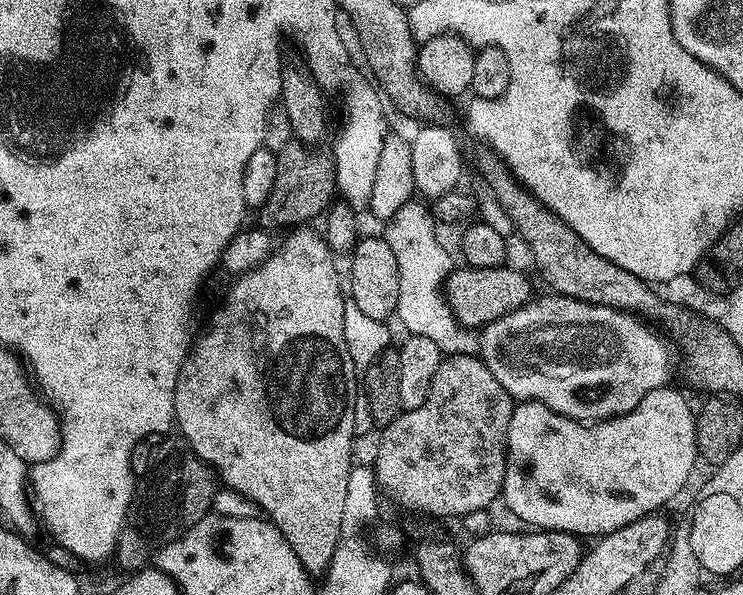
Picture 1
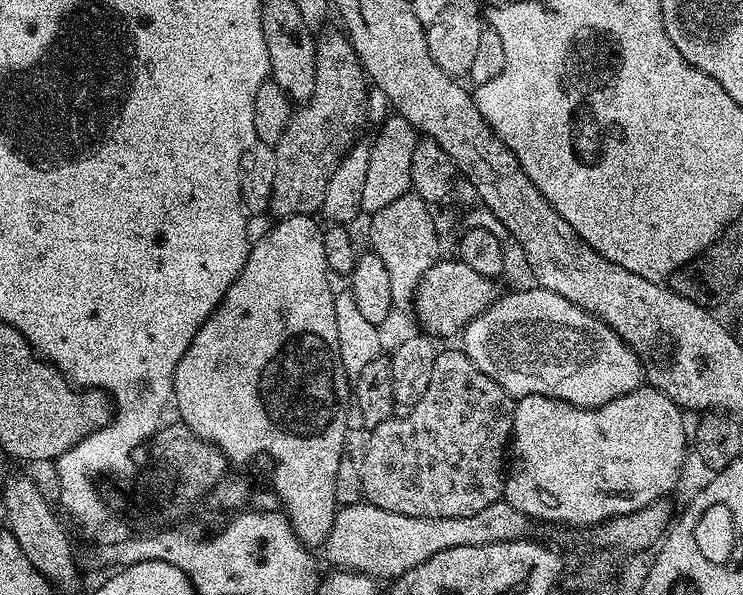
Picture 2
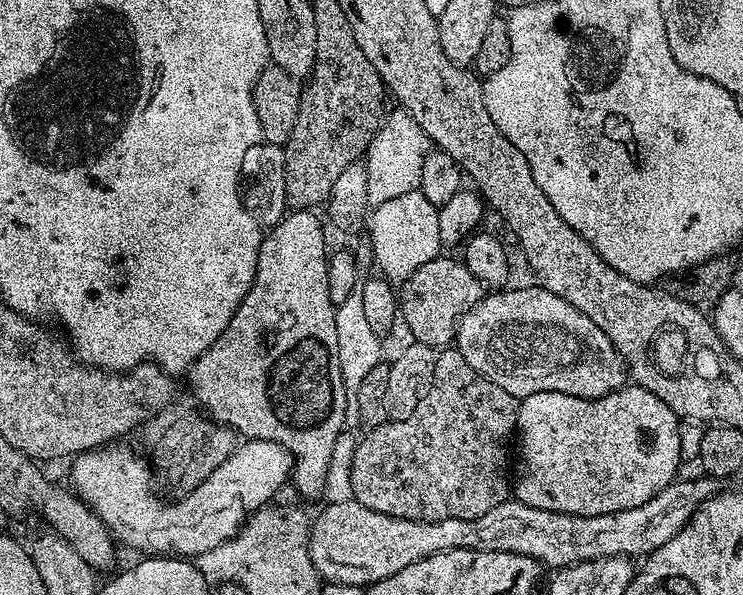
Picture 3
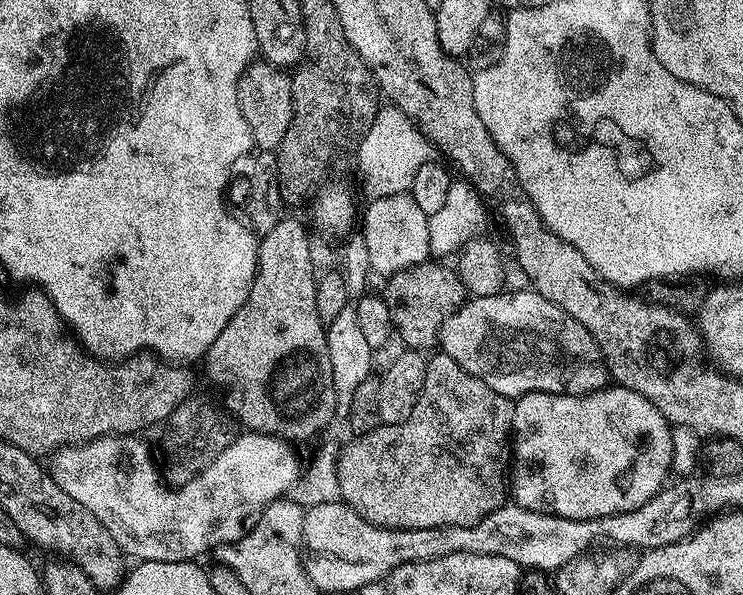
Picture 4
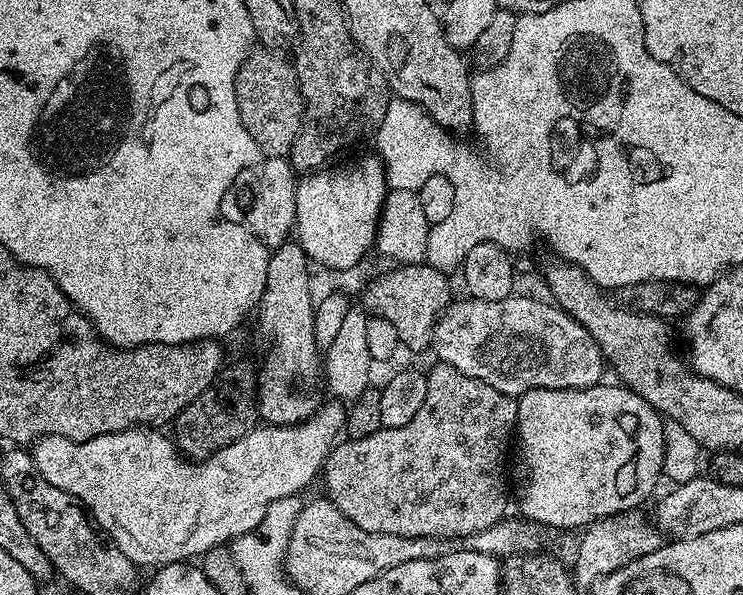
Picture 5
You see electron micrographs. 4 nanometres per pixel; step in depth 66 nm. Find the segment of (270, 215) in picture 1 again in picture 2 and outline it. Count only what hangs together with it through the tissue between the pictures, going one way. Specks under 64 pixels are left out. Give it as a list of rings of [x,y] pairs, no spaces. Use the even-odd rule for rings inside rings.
[[[332,32],[327,36],[326,42],[317,41],[315,80],[311,99],[291,119],[290,136],[296,140],[283,138],[274,145],[278,170],[274,170],[270,212],[276,218],[312,216],[323,209],[334,172],[338,170],[344,156],[361,139],[360,131],[363,130],[364,123],[369,123],[370,120],[370,84],[367,73],[345,33]]]

